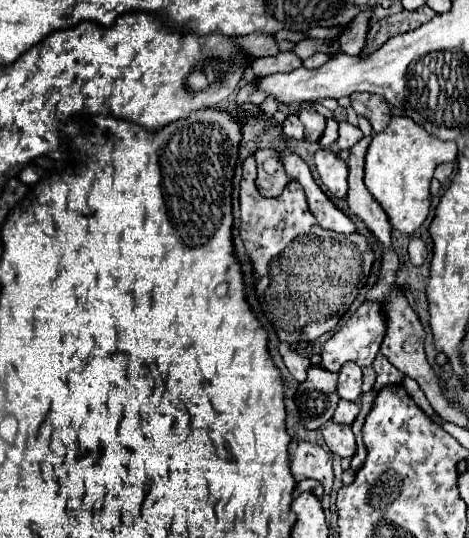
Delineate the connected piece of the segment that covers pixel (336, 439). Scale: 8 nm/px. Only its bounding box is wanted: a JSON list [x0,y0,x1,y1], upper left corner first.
[324,423,356,457]

